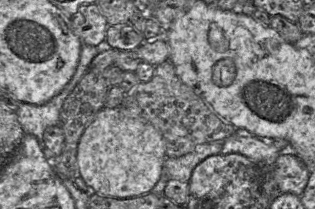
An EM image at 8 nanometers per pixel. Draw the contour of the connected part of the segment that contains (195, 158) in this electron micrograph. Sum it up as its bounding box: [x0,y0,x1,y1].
[163,141,223,182]

